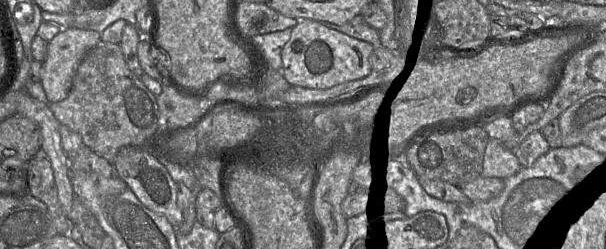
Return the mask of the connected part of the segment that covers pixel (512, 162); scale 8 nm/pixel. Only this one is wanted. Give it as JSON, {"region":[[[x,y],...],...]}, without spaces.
{"region":[[[490,139],[484,154],[482,177],[507,178],[522,168],[516,153],[498,139]]]}

